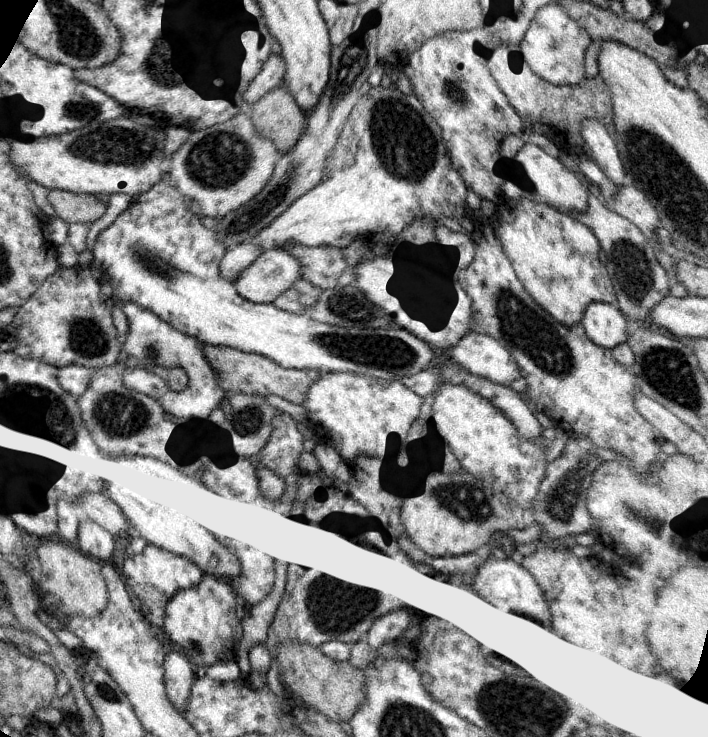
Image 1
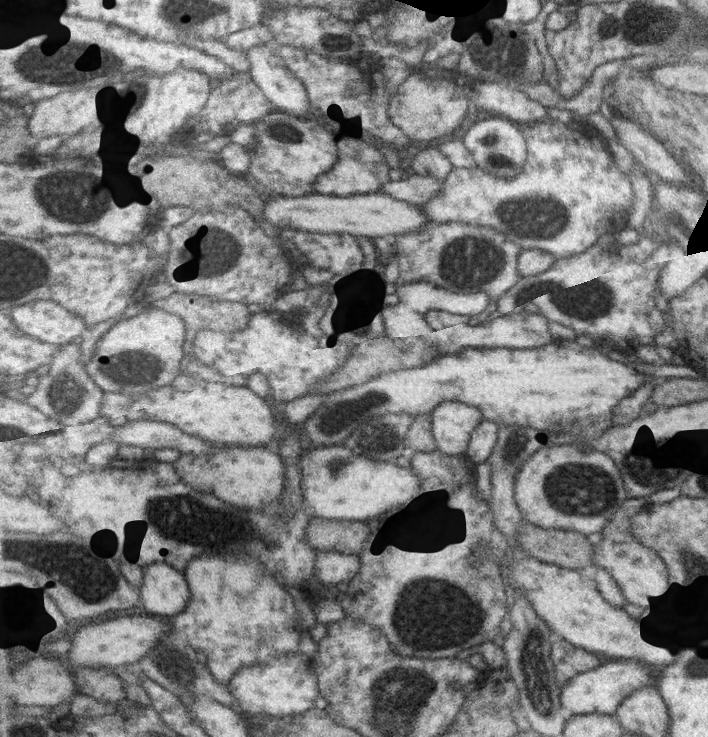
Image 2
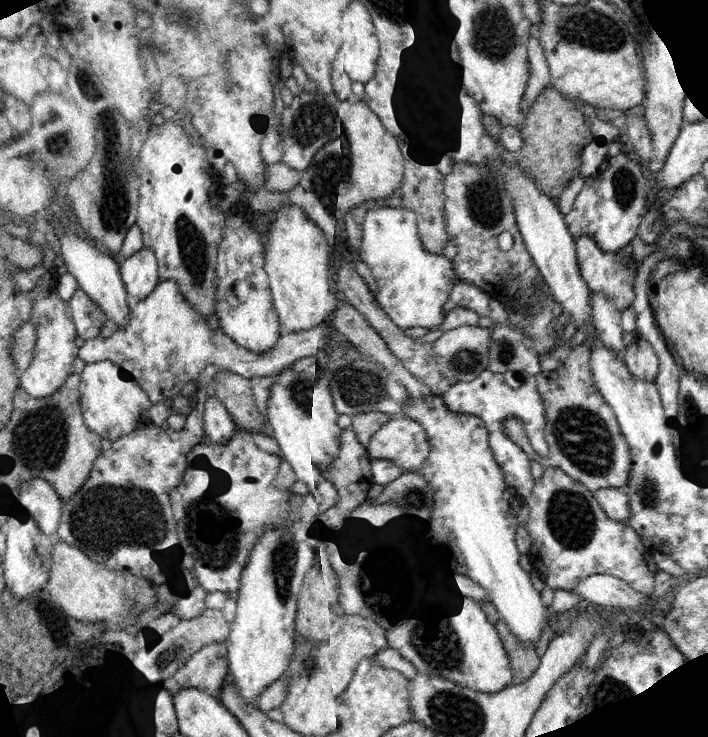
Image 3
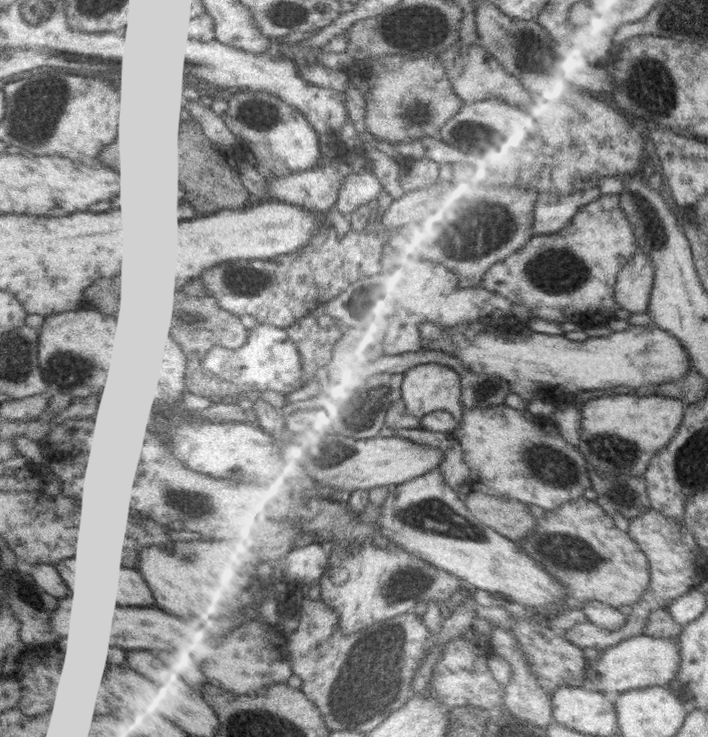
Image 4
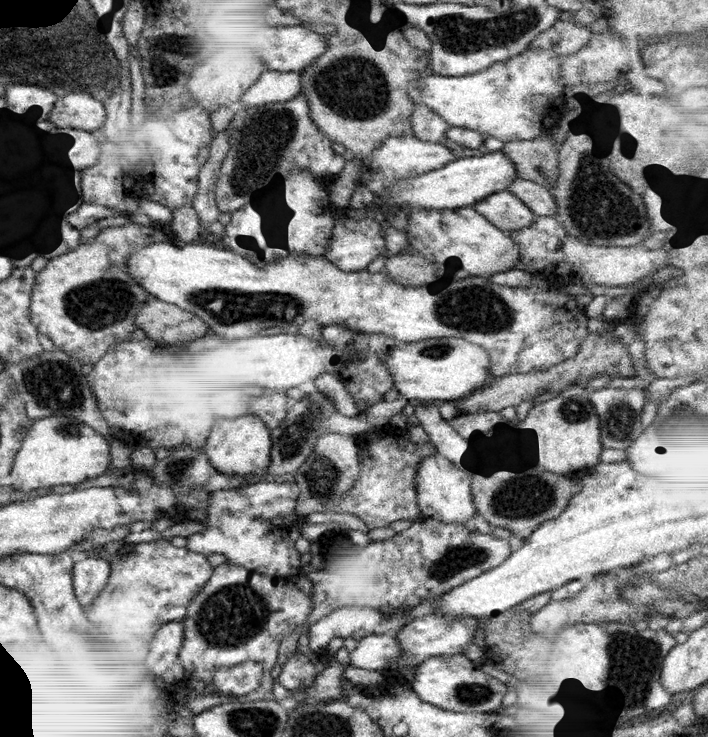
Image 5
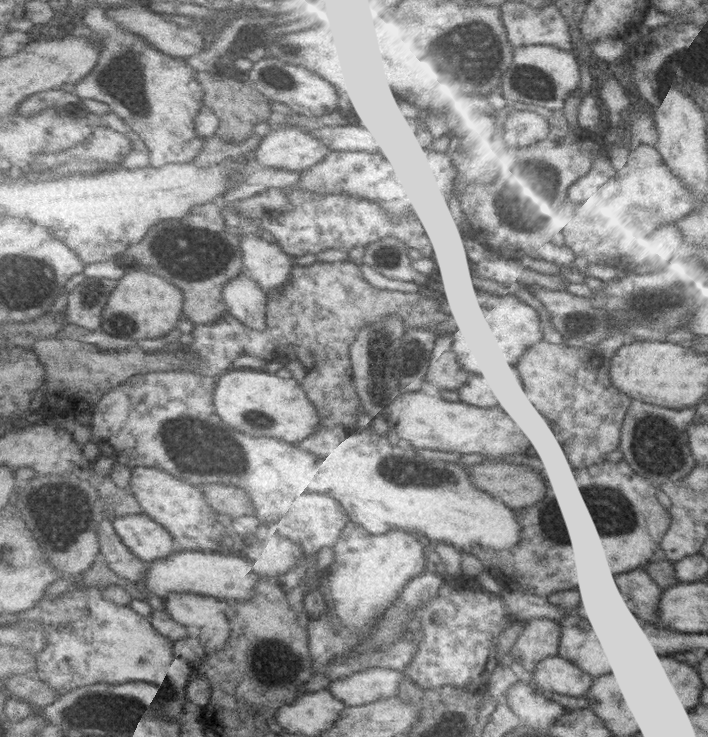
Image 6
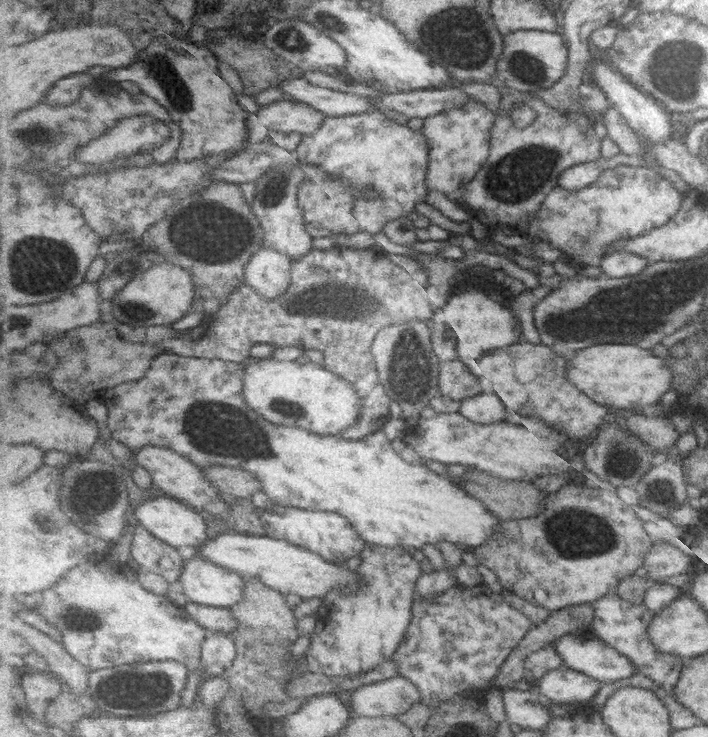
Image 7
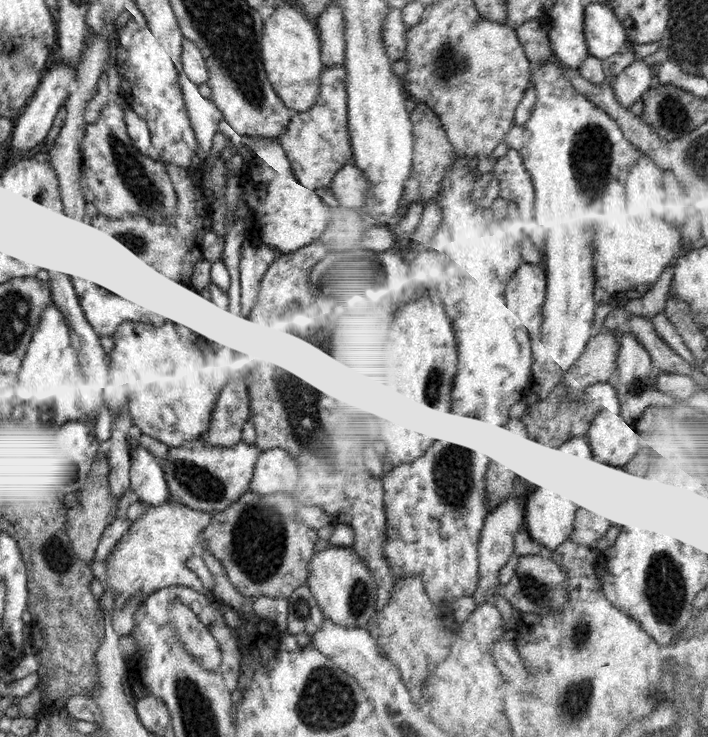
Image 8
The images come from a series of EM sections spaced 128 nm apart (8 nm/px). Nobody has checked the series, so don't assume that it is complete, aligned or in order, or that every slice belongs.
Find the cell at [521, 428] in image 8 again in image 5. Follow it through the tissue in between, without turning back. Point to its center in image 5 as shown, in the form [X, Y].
[410, 271]

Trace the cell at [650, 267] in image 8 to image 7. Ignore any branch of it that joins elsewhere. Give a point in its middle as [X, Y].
[355, 633]

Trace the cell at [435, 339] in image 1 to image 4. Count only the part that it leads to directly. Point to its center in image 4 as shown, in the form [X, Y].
[361, 464]

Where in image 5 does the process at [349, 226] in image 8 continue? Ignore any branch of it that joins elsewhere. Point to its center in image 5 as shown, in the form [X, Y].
[270, 408]

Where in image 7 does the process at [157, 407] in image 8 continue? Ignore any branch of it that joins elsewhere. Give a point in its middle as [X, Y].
[370, 150]

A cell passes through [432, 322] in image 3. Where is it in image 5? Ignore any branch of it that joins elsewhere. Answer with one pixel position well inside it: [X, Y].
[442, 491]

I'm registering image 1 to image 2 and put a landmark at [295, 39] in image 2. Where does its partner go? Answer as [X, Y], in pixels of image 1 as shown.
[141, 729]

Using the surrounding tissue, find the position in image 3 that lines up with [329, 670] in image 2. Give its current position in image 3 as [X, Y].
[139, 447]

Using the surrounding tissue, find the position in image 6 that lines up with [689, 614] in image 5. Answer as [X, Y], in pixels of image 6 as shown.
[55, 104]

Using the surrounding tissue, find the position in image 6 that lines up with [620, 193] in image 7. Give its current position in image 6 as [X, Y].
[647, 177]

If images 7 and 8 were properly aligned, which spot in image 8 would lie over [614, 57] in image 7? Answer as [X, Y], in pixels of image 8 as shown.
[17, 108]

